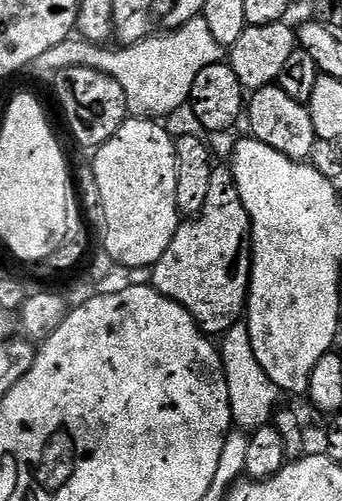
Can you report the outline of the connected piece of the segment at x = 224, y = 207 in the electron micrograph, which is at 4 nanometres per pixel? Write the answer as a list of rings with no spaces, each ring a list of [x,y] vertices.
[[[222,165],[215,166],[214,173],[212,175],[212,189],[208,193],[208,201],[206,207],[200,214],[187,218],[185,221],[179,222],[178,231],[172,237],[172,245],[168,245],[168,249],[164,253],[164,257],[160,257],[160,261],[156,261],[152,268],[152,285],[157,291],[164,297],[168,297],[172,301],[176,301],[192,318],[196,321],[196,325],[200,328],[207,337],[222,337],[236,326],[238,322],[243,318],[244,312],[248,307],[248,292],[250,290],[250,268],[244,262],[242,263],[242,250],[245,252],[248,247],[248,240],[250,238],[250,214],[248,209],[244,205],[244,201],[240,197],[237,185],[234,184],[234,172],[229,166],[222,167]]]

